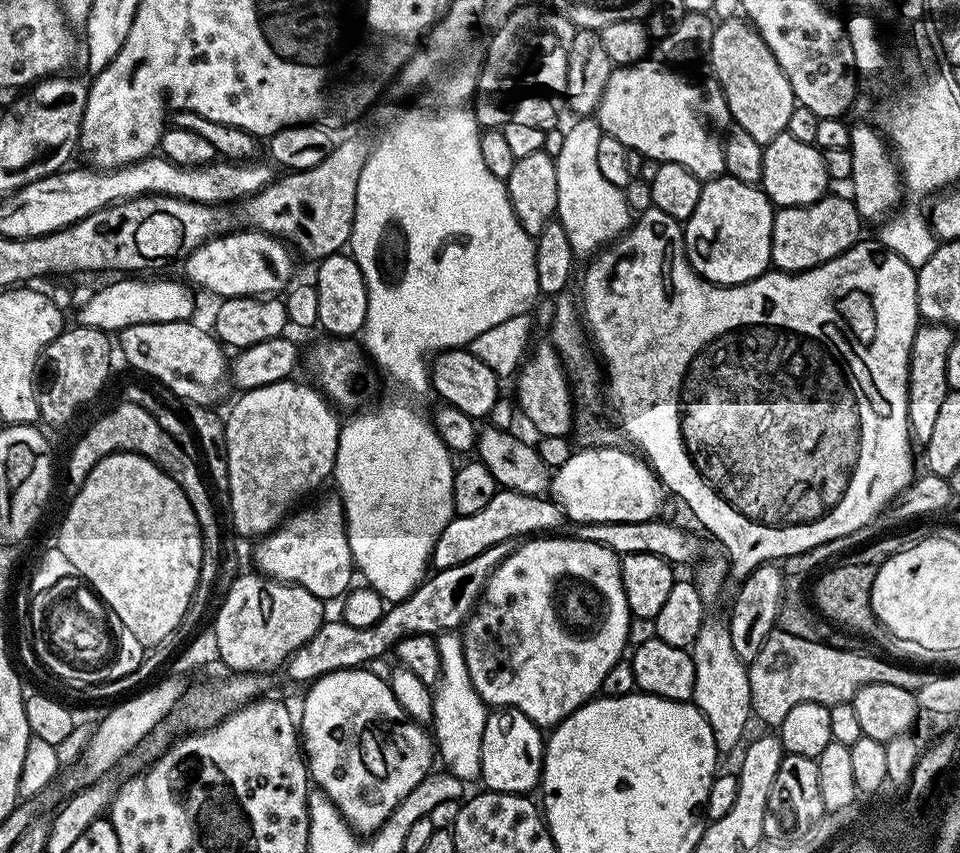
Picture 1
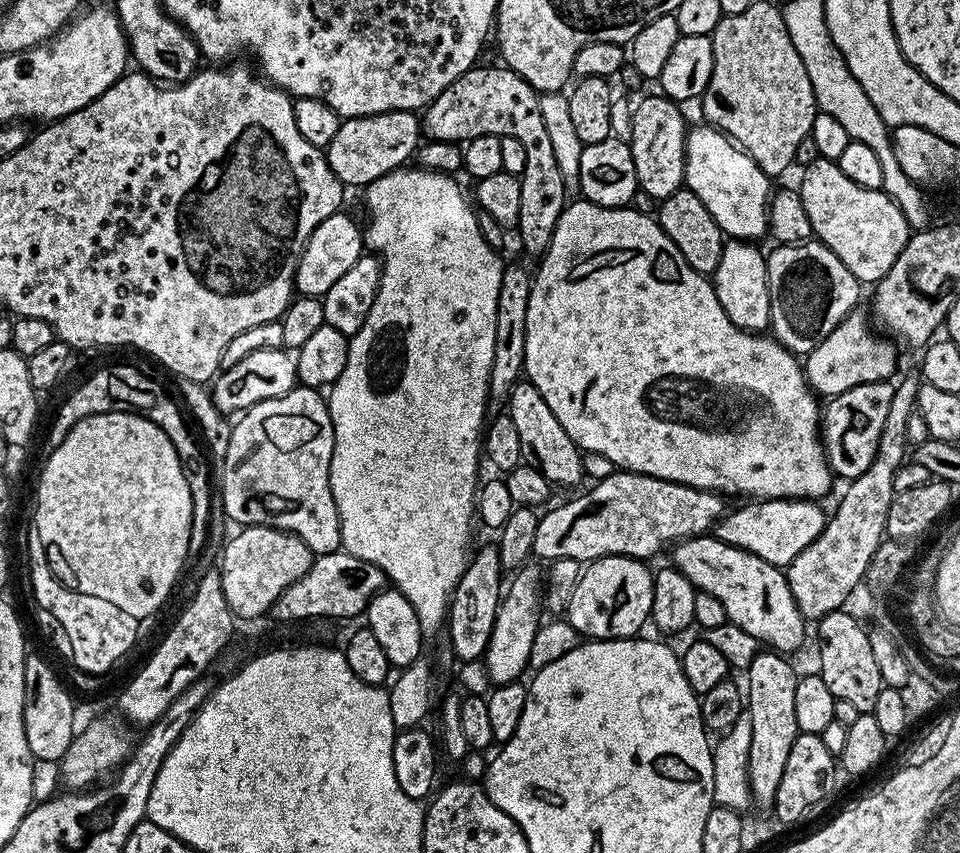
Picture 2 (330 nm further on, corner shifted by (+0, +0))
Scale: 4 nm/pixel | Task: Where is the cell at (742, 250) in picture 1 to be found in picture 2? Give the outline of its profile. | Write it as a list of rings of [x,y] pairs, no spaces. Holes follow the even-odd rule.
[[[729,239],[722,250],[722,262],[718,262],[714,273],[714,287],[718,302],[730,318],[730,322],[734,322],[734,326],[743,328],[746,332],[760,334],[769,327],[772,315],[768,261],[765,253],[760,253],[756,247],[755,243],[747,240]]]

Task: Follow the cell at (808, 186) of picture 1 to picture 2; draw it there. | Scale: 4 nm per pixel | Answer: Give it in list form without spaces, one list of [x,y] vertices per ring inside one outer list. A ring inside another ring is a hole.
[[[818,159],[810,162],[804,169],[804,177],[798,183],[798,191],[802,198],[802,206],[806,206],[806,214],[810,217],[813,237],[819,243],[828,247],[854,274],[854,278],[859,280],[861,285],[872,286],[877,280],[881,280],[898,262],[898,254],[906,246],[910,235],[910,229],[906,218],[902,218],[902,210],[893,202],[885,192],[879,188],[863,188],[858,186],[858,182],[850,182],[846,174],[842,174],[839,163],[834,160]]]

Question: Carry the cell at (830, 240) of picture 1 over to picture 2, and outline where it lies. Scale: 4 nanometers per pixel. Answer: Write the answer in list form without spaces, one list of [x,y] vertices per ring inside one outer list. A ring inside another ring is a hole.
[[[819,242],[807,244],[782,244],[773,247],[773,252],[767,253],[768,285],[770,286],[770,332],[779,340],[783,348],[789,348],[797,357],[807,357],[808,353],[826,338],[853,312],[860,300],[862,285],[859,280],[846,270],[846,266],[828,247]]]

